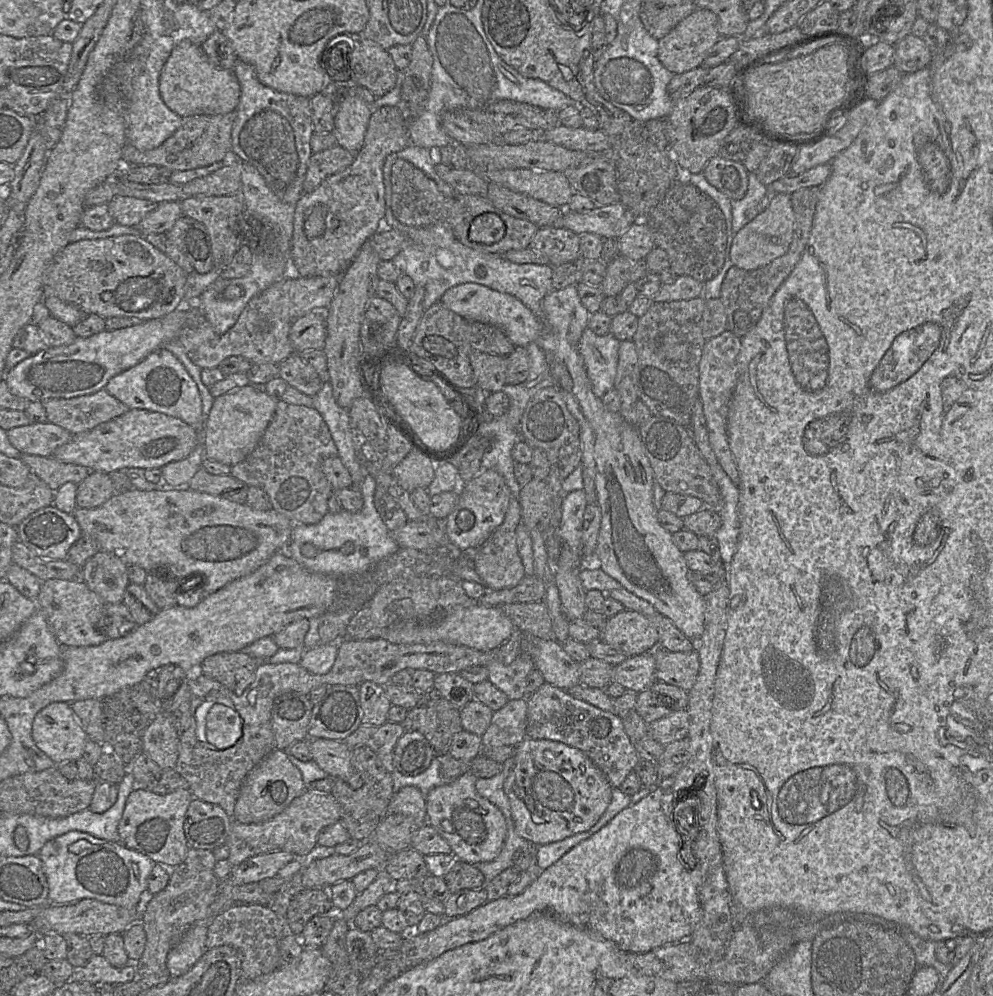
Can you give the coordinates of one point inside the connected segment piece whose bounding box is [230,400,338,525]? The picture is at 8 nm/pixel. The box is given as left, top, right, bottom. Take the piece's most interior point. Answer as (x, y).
(286, 463)

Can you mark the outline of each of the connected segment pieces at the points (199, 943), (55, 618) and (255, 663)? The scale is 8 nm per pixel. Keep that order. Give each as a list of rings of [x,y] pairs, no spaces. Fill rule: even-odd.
[[[207,922],[189,928],[180,942],[167,956],[167,968],[171,977],[185,974],[207,950]]]
[[[49,579],[43,581],[35,601],[60,645],[72,647],[97,646],[108,640],[106,635],[96,630],[96,624],[103,616],[106,603],[90,590],[82,579]]]
[[[225,651],[206,657],[197,671],[241,695],[253,682],[259,665],[259,659],[243,651]]]

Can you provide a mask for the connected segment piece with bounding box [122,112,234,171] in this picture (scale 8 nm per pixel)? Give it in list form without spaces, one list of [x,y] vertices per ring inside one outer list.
[[[234,112],[184,117],[180,127],[157,148],[139,150],[130,143],[126,143],[122,148],[122,164],[125,167],[157,165],[166,167],[171,171],[185,171],[211,165],[223,160],[232,149],[233,124]]]

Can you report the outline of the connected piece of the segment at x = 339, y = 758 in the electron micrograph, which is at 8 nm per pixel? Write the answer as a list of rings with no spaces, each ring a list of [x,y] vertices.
[[[324,738],[307,740],[312,760],[328,777],[340,778],[353,789],[359,789],[363,785],[361,776],[351,764],[352,749],[344,741]]]

